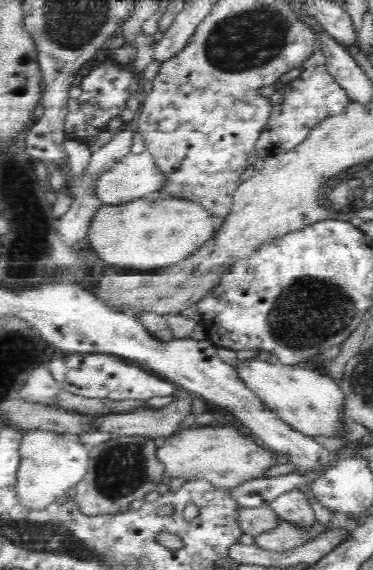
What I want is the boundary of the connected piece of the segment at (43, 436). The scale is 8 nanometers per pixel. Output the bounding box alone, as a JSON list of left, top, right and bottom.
[18,429,88,508]

